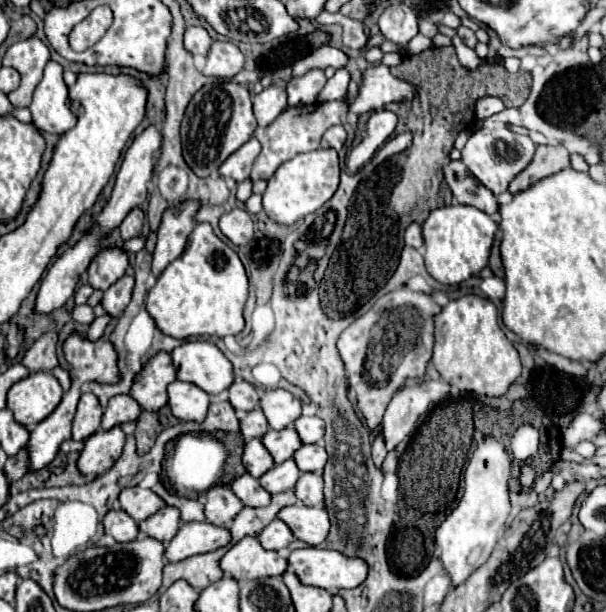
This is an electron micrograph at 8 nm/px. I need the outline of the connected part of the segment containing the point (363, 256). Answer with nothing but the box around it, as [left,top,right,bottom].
[320,47,532,317]

